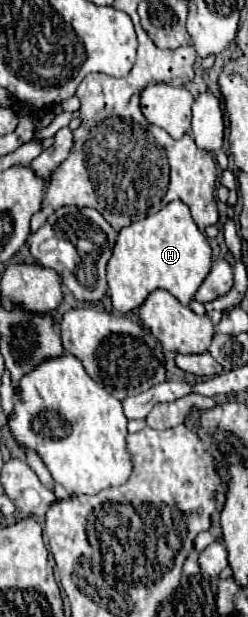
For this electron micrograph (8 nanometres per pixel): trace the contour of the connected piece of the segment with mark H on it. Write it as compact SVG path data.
M172 201L156 215L134 221L118 233L114 253L108 261L108 293L112 307L120 313L136 311L156 289L164 289L182 305L188 305L210 273L210 261L212 249L206 235L196 227L190 209L182 201Z

